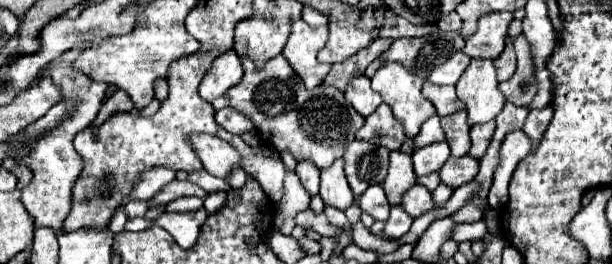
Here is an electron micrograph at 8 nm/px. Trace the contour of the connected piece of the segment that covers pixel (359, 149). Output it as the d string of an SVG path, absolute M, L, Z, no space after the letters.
M354 141L344 153L346 177L354 197L358 199L366 187L382 183L388 173L388 155L390 151L368 141Z

